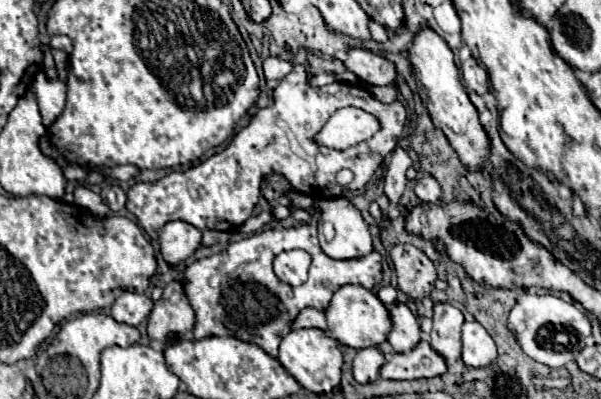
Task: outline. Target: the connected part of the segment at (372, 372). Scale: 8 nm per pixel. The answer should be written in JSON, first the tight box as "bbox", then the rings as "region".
{"bbox":[353,347,385,383],"region":[[[377,347],[359,349],[353,359],[353,377],[357,383],[373,383],[379,379],[379,369],[383,367],[385,357]]]}

